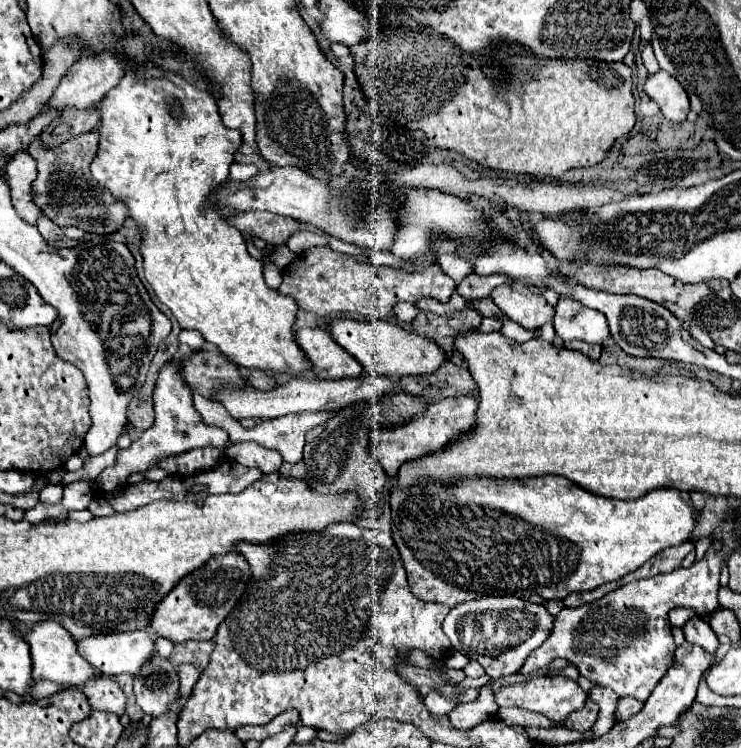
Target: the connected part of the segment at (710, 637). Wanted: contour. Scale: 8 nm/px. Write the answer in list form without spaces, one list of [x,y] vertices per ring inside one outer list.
[[[702,617],[688,619],[688,623],[682,629],[684,629],[684,635],[686,635],[688,643],[696,643],[710,653],[714,653],[720,645],[718,639],[716,639],[716,633],[712,631],[712,627],[708,627],[708,623]]]

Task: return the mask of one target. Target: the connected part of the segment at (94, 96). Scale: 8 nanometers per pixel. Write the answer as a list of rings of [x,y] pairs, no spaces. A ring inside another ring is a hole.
[[[100,53],[100,55],[82,55],[74,65],[68,69],[68,73],[62,77],[60,85],[56,87],[54,95],[48,101],[48,109],[64,111],[64,109],[88,109],[98,99],[102,99],[124,75],[124,65],[118,63],[118,59],[112,53]]]

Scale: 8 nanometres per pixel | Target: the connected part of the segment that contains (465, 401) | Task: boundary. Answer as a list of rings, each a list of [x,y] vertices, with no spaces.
[[[460,395],[460,397],[446,397],[438,403],[428,405],[428,411],[418,417],[412,423],[406,423],[404,427],[388,429],[388,431],[378,431],[374,435],[374,445],[372,445],[372,455],[386,467],[388,475],[396,475],[398,467],[410,459],[416,459],[420,455],[432,453],[460,437],[464,431],[474,427],[474,413],[478,407],[478,399],[474,395]]]

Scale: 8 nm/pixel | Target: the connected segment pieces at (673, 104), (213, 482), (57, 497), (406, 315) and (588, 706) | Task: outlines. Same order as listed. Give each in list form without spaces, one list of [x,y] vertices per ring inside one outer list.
[[[658,71],[654,75],[648,75],[644,83],[646,95],[660,105],[660,111],[668,121],[680,123],[686,119],[690,111],[690,101],[682,85],[666,71]]]
[[[222,461],[214,469],[198,473],[194,479],[196,483],[202,483],[208,487],[211,494],[238,494],[248,485],[252,485],[258,477],[262,475],[260,469],[256,467],[244,467],[236,461]]]
[[[48,483],[42,491],[40,491],[40,503],[44,505],[56,505],[62,501],[62,487],[60,485],[52,485]]]
[[[398,303],[398,305],[394,305],[394,315],[396,315],[400,321],[410,323],[412,317],[416,317],[416,313],[420,313],[420,309],[418,309],[414,303]]]
[[[586,701],[584,707],[580,711],[574,711],[572,715],[568,715],[566,719],[566,727],[568,729],[576,729],[576,731],[588,731],[594,725],[594,721],[598,717],[599,706],[594,701]]]

